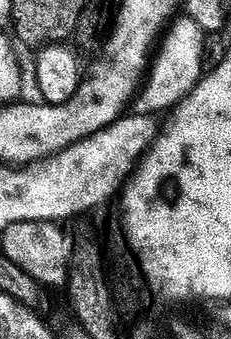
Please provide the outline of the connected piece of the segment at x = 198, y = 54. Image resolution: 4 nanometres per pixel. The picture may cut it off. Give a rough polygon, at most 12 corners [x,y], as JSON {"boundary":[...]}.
{"boundary":[[176,19],[137,96],[166,113],[205,75],[205,33]]}

